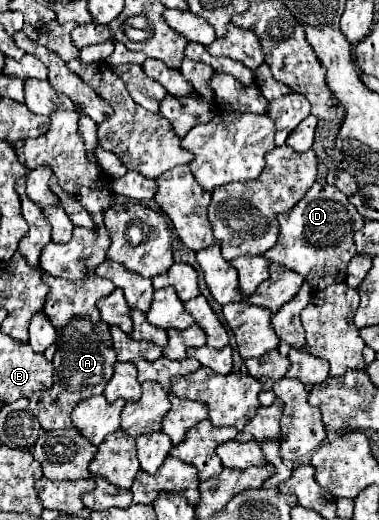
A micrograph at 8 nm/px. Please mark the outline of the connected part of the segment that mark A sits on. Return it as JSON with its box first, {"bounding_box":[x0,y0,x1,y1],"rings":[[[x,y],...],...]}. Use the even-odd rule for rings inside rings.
{"bounding_box":[29,319,115,433],"rings":[[[73,319],[63,333],[57,339],[59,349],[53,359],[55,367],[55,381],[49,391],[43,393],[33,393],[29,399],[33,415],[39,419],[41,427],[45,431],[51,429],[73,429],[79,433],[79,429],[71,421],[71,411],[81,399],[89,399],[93,395],[103,393],[105,385],[113,377],[113,367],[115,367],[115,351],[111,347],[105,347],[99,337],[93,333],[93,325],[87,319]]]}

